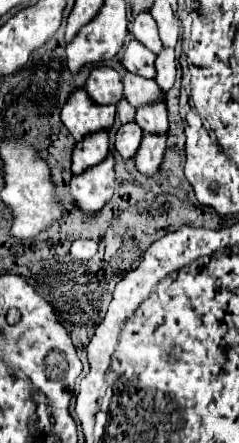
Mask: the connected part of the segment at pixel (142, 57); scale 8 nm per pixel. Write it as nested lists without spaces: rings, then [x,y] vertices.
[[[132,38],[124,50],[122,64],[132,74],[140,74],[144,78],[154,78],[156,76],[154,58],[156,58],[154,52],[146,50],[146,46],[142,46],[136,38]]]

